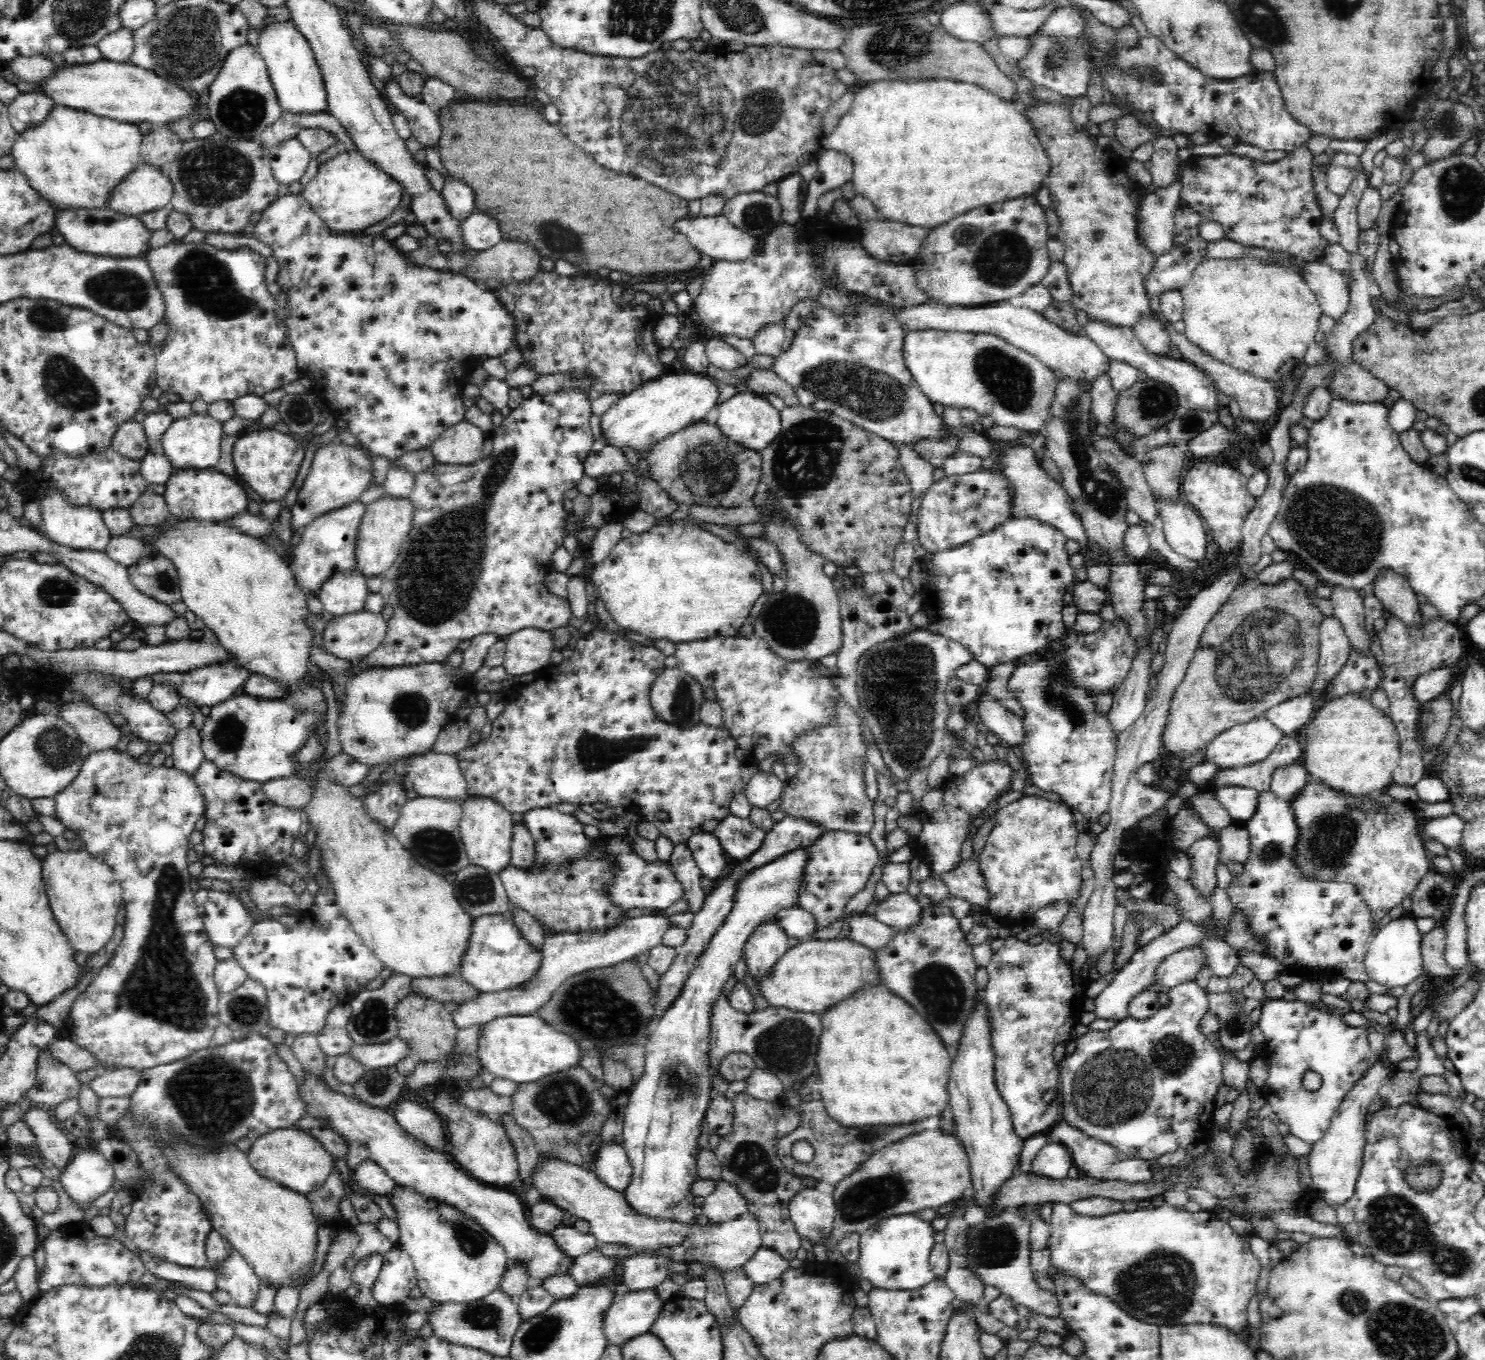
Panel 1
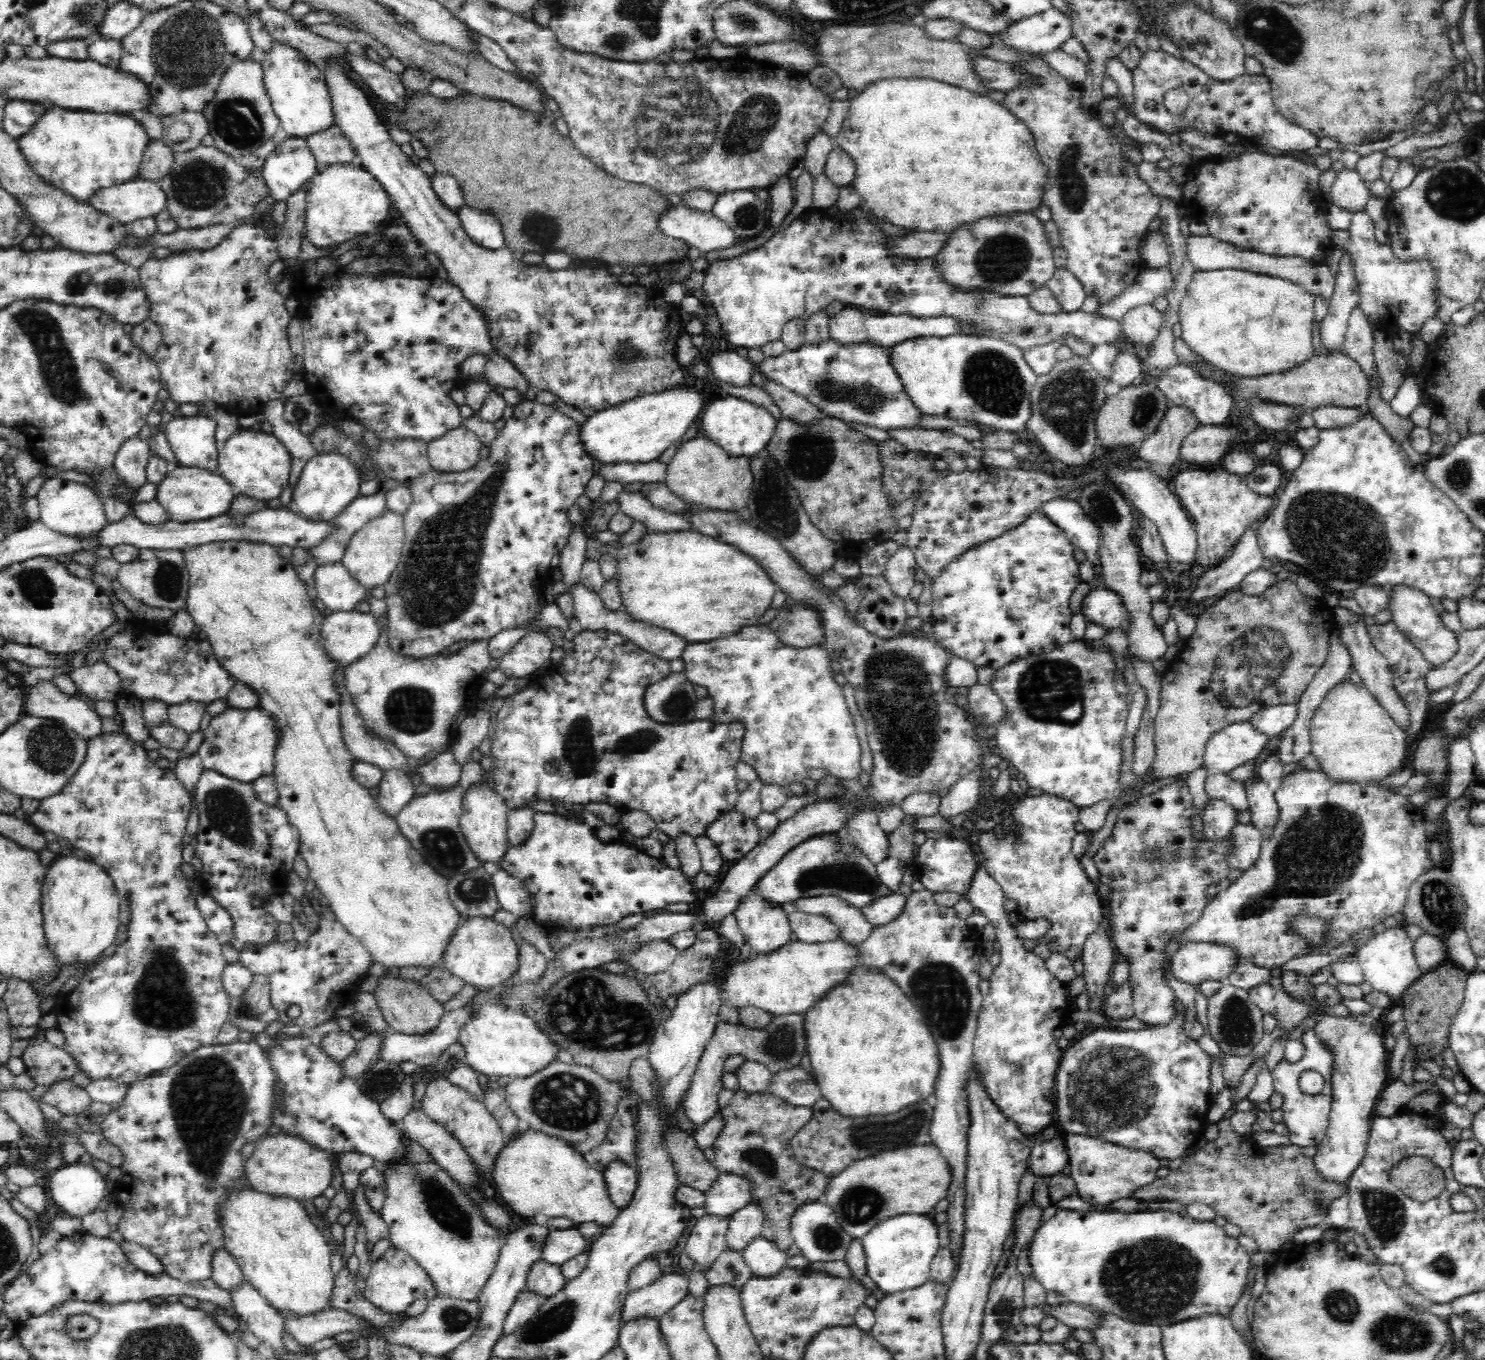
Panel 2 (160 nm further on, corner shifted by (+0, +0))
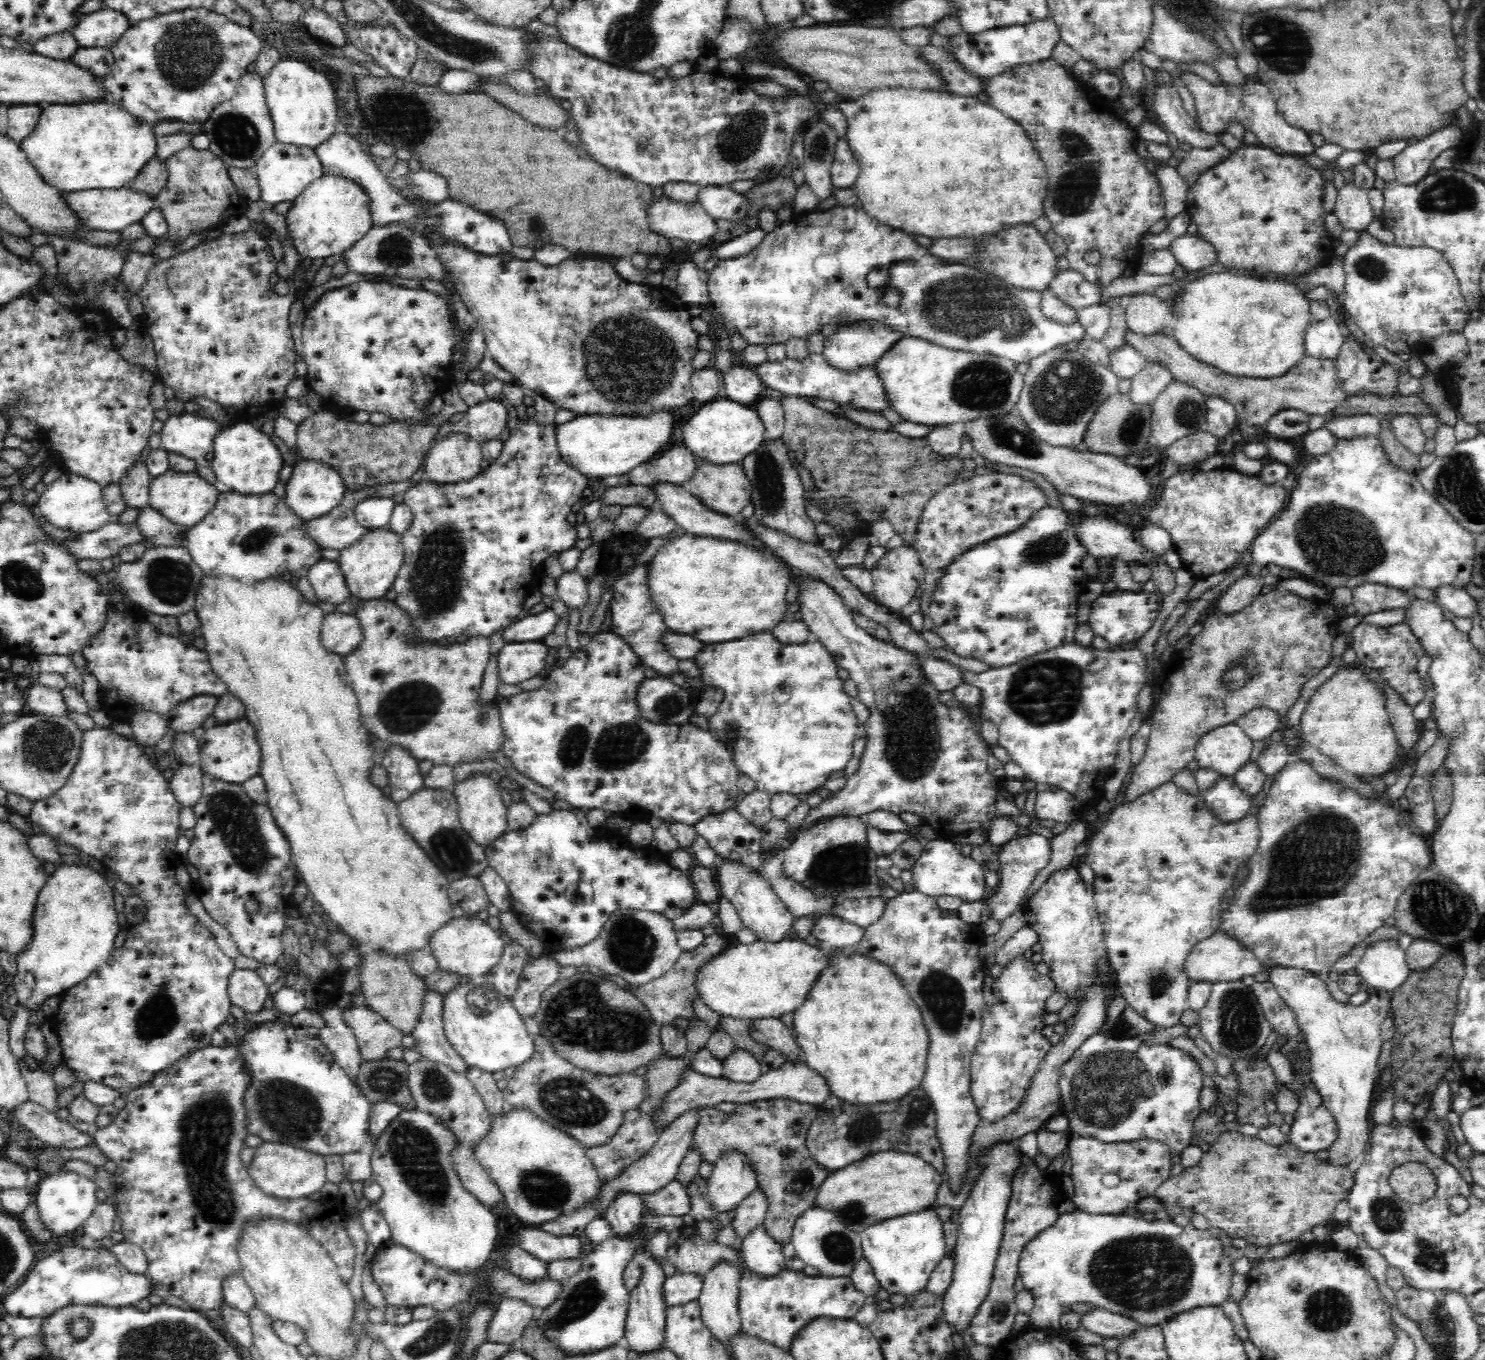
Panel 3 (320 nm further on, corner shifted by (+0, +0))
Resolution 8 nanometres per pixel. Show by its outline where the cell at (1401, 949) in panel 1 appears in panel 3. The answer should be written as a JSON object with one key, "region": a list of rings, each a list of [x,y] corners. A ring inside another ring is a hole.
{"region":[[[1395,939],[1380,940],[1368,945],[1356,967],[1366,988],[1393,991],[1410,974],[1405,952]]]}

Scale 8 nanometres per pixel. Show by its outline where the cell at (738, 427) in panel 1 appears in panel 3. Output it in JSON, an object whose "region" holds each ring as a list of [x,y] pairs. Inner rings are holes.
{"region":[[[726,397],[704,404],[686,423],[682,424],[682,445],[698,459],[725,465],[737,463],[748,457],[762,444],[764,425],[754,408],[747,408]]]}

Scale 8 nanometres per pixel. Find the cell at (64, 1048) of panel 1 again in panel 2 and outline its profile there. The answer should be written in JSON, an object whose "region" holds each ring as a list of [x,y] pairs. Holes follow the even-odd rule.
{"region":[[[38,1033],[28,1039],[28,1046],[21,1055],[25,1073],[36,1084],[51,1084],[71,1079],[76,1070],[76,1061],[63,1048],[46,1041],[44,1034]]]}

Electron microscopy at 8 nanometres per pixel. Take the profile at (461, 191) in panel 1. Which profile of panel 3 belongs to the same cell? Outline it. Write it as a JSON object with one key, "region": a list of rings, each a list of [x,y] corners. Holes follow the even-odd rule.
{"region":[[[420,169],[408,176],[408,193],[422,197],[423,202],[442,202],[449,198],[446,180],[434,172],[424,172]]]}

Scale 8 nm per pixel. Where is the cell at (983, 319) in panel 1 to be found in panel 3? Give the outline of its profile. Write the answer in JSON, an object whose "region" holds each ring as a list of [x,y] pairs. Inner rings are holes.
{"region":[[[866,321],[850,323],[850,326],[838,326],[838,332],[825,339],[822,355],[824,355],[824,359],[828,360],[828,364],[832,364],[832,367],[842,371],[853,371],[874,366],[882,355],[890,351],[890,348],[900,340],[899,332],[893,332],[892,328],[888,328],[882,323],[874,324],[874,326],[866,324]]]}

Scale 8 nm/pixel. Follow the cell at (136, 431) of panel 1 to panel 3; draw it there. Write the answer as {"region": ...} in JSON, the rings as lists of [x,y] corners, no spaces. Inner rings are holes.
{"region":[[[142,461],[132,464],[119,482],[124,506],[138,509],[138,512],[148,507],[149,486],[152,479],[153,476],[148,472],[147,465]]]}

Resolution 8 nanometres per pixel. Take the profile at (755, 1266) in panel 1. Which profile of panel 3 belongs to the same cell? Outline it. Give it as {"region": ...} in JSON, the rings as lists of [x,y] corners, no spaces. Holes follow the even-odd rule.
{"region":[[[760,1224],[756,1229],[752,1230],[743,1238],[742,1258],[746,1262],[749,1270],[761,1276],[776,1276],[786,1269],[787,1260],[781,1252],[783,1246],[776,1243],[772,1236],[768,1235],[768,1231]]]}

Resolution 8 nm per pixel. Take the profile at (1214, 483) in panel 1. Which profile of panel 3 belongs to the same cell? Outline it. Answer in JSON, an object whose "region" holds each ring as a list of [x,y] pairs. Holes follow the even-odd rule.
{"region":[[[1223,467],[1210,472],[1202,474],[1183,472],[1182,474],[1175,473],[1167,478],[1164,482],[1164,487],[1161,492],[1160,500],[1156,500],[1156,506],[1145,514],[1148,522],[1154,526],[1159,526],[1168,532],[1172,548],[1177,550],[1180,561],[1182,561],[1181,567],[1186,569],[1193,576],[1194,580],[1202,580],[1202,578],[1208,578],[1213,574],[1230,570],[1234,565],[1248,559],[1248,555],[1251,550],[1252,541],[1266,528],[1267,524],[1271,522],[1272,517],[1276,516],[1277,512],[1284,508],[1286,500],[1286,489],[1283,484],[1274,482],[1274,484],[1264,482],[1258,474],[1244,474],[1234,468]]]}

